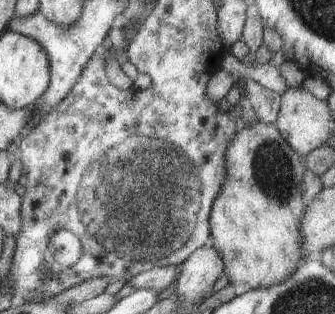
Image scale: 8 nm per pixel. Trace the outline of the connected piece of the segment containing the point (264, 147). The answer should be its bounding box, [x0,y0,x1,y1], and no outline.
[208,119,307,290]

